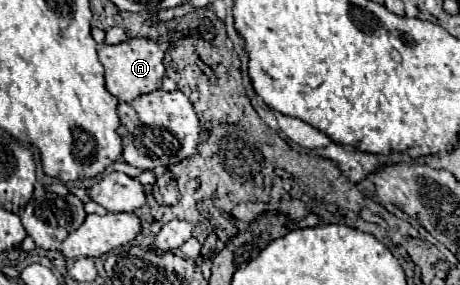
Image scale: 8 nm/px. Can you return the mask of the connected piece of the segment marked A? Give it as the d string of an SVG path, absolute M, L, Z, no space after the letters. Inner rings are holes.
M169 36L153 42L153 40L127 40L115 46L101 44L99 46L99 60L105 66L105 88L111 96L115 96L121 102L129 102L141 94L155 92L161 88L161 80L165 76L163 66L163 54L169 46ZM163 42L163 44L161 44Z

